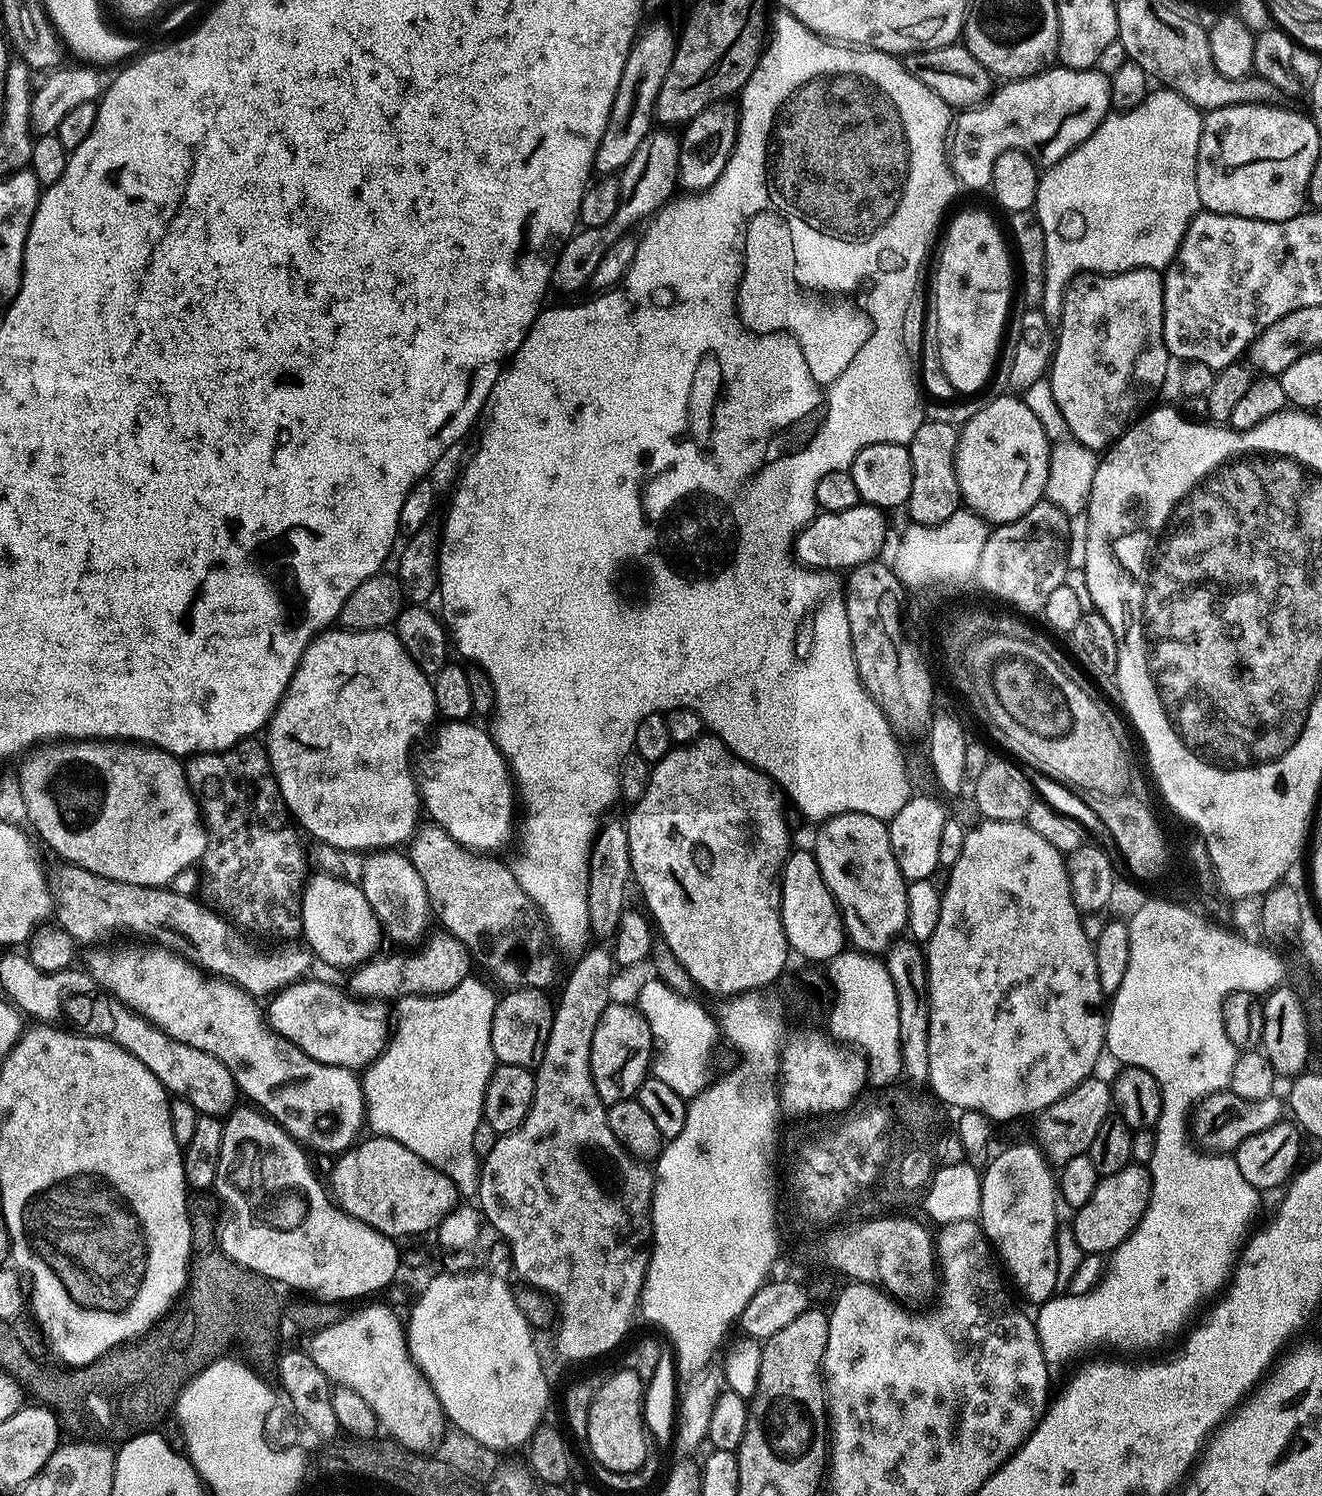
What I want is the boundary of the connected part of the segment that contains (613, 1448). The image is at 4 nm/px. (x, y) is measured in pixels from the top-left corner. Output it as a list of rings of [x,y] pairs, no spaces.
[[[621,1370],[614,1373],[601,1388],[595,1389],[588,1411],[586,1443],[597,1465],[607,1470],[634,1472],[646,1462],[650,1453],[650,1435],[644,1425],[645,1387],[641,1373]]]

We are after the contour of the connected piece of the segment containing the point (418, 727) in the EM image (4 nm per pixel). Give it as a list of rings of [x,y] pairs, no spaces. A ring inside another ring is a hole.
[[[375,628],[375,629],[374,629],[374,630],[366,630],[366,631],[365,631],[365,632],[353,632],[353,631],[351,631],[351,630],[325,630],[325,631],[323,631],[323,632],[321,632],[321,633],[320,633],[320,635],[318,635],[318,636],[316,636],[316,637],[314,637],[314,638],[313,638],[313,640],[311,640],[311,641],[310,641],[310,643],[308,643],[308,649],[307,649],[307,650],[305,650],[305,652],[304,652],[304,653],[303,653],[303,654],[302,654],[302,658],[301,658],[301,659],[300,659],[300,661],[299,661],[299,662],[298,662],[298,666],[297,666],[297,667],[296,667],[296,669],[295,669],[295,670],[294,670],[294,674],[293,674],[293,675],[292,675],[292,677],[291,677],[291,678],[290,678],[290,682],[289,682],[289,683],[288,683],[288,689],[286,689],[286,691],[284,691],[284,697],[282,697],[282,698],[281,698],[281,700],[280,700],[280,704],[279,704],[279,705],[278,705],[278,706],[277,706],[277,708],[276,708],[276,712],[275,712],[275,714],[274,714],[274,715],[272,715],[272,718],[271,718],[271,720],[269,720],[269,721],[268,721],[268,727],[267,727],[267,729],[266,729],[266,735],[268,735],[268,744],[267,744],[267,743],[266,743],[266,751],[267,751],[267,754],[268,754],[268,761],[269,761],[269,762],[270,762],[270,766],[271,766],[271,767],[272,767],[272,774],[273,774],[273,776],[275,776],[275,778],[276,778],[276,784],[277,784],[277,785],[278,785],[278,786],[279,786],[279,787],[280,787],[280,797],[281,797],[281,798],[282,798],[282,799],[284,799],[284,807],[285,807],[285,809],[286,809],[286,811],[287,811],[287,813],[288,813],[288,815],[289,815],[289,817],[291,817],[291,819],[292,819],[292,820],[293,820],[293,821],[295,821],[295,823],[296,823],[296,824],[297,824],[297,825],[299,825],[299,827],[300,827],[300,828],[301,828],[301,829],[303,829],[303,828],[302,828],[302,827],[304,827],[304,828],[305,828],[305,830],[306,830],[306,831],[308,831],[308,832],[309,832],[309,834],[310,834],[310,835],[312,835],[312,836],[313,836],[313,838],[314,838],[314,839],[316,839],[316,840],[321,840],[321,842],[322,842],[322,843],[324,843],[324,844],[329,844],[329,846],[330,846],[330,847],[332,847],[332,848],[337,848],[337,850],[338,850],[338,851],[340,851],[340,852],[364,852],[364,853],[363,853],[363,854],[372,854],[372,853],[374,853],[374,852],[376,852],[376,851],[377,851],[377,850],[392,850],[392,849],[395,849],[395,848],[396,848],[396,847],[397,847],[397,846],[402,846],[402,845],[398,845],[398,844],[404,844],[404,843],[405,843],[405,844],[404,844],[404,845],[407,845],[407,844],[408,844],[408,843],[409,843],[409,841],[411,841],[411,840],[412,840],[412,839],[413,839],[413,837],[414,837],[414,836],[415,836],[415,835],[416,835],[416,833],[417,833],[417,831],[418,831],[418,825],[419,825],[419,824],[420,824],[420,823],[421,823],[421,821],[420,821],[420,822],[419,822],[419,820],[420,820],[420,812],[421,812],[421,816],[422,816],[422,801],[421,801],[421,798],[420,798],[420,789],[419,789],[419,787],[418,787],[418,776],[417,776],[417,773],[416,773],[416,772],[415,772],[415,771],[414,771],[414,760],[413,760],[413,764],[412,764],[412,743],[414,743],[414,742],[415,742],[415,740],[416,740],[416,739],[418,739],[418,738],[419,738],[419,736],[424,736],[424,735],[426,735],[426,734],[427,734],[427,732],[428,732],[428,727],[430,727],[430,728],[429,728],[429,732],[430,732],[430,729],[431,729],[431,728],[432,728],[432,727],[433,727],[433,725],[435,725],[435,724],[436,724],[436,723],[437,723],[437,720],[438,720],[438,713],[437,713],[437,710],[436,710],[436,703],[435,703],[435,702],[434,702],[434,690],[433,690],[433,689],[432,689],[432,680],[431,680],[431,679],[430,679],[430,677],[429,677],[429,676],[427,676],[427,675],[426,675],[426,673],[425,673],[425,672],[423,672],[423,671],[422,671],[422,669],[420,669],[420,668],[419,668],[419,666],[418,666],[418,665],[416,665],[416,663],[415,663],[415,662],[414,662],[414,658],[410,658],[410,654],[406,654],[406,646],[402,646],[402,642],[401,642],[401,641],[400,641],[400,640],[399,640],[399,639],[398,639],[398,637],[396,637],[396,634],[395,634],[395,631],[392,631],[392,630],[389,630],[389,629],[388,629],[388,628]]]

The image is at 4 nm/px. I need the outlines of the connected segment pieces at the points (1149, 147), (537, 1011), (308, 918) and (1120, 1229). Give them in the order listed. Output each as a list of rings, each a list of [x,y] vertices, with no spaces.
[[[1152,90],[1138,106],[1123,110],[1112,110],[1106,119],[1066,158],[1062,158],[1052,168],[1043,169],[1038,182],[1038,194],[1034,211],[1040,220],[1040,225],[1046,238],[1046,266],[1044,267],[1044,299],[1042,311],[1049,320],[1059,321],[1060,311],[1064,308],[1064,295],[1068,289],[1068,283],[1082,272],[1099,272],[1111,274],[1114,272],[1133,272],[1136,268],[1167,269],[1176,252],[1180,248],[1184,235],[1191,222],[1201,211],[1200,198],[1198,196],[1198,182],[1196,181],[1196,159],[1200,150],[1200,135],[1204,129],[1201,109],[1195,108],[1189,100],[1182,98],[1174,90]]]
[[[519,987],[515,990],[505,991],[505,996],[501,995],[496,1001],[496,1009],[494,1010],[494,1022],[492,1023],[492,1045],[494,1046],[494,1054],[497,1061],[501,1064],[509,1064],[510,1066],[522,1066],[523,1068],[535,1069],[537,1064],[542,1062],[542,1054],[546,1054],[546,1042],[550,1038],[550,1026],[552,1025],[552,1013],[554,1011],[553,1001],[544,997],[545,993],[536,988]]]
[[[316,872],[307,877],[300,897],[299,927],[304,928],[304,941],[317,961],[332,968],[353,969],[373,959],[380,948],[382,933],[380,923],[366,902],[366,894],[359,883],[331,876],[328,872]]]
[[[1130,1163],[1118,1174],[1101,1176],[1096,1183],[1094,1194],[1090,1194],[1090,1202],[1075,1209],[1076,1216],[1070,1221],[1074,1238],[1078,1238],[1078,1246],[1082,1246],[1085,1254],[1111,1254],[1124,1239],[1136,1229],[1142,1214],[1146,1214],[1146,1206],[1152,1193],[1152,1173],[1145,1165]]]

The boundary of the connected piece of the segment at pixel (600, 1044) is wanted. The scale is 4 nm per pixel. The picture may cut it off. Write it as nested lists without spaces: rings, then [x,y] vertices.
[[[610,1002],[598,1018],[598,1030],[594,1030],[594,1042],[590,1050],[592,1081],[605,1105],[631,1100],[649,1075],[653,1063],[654,1045],[646,1018],[631,1003]]]

